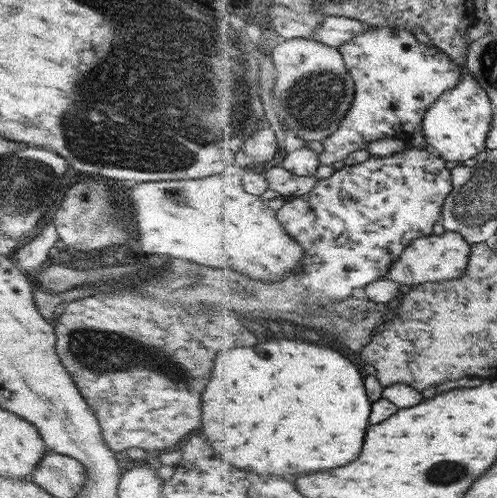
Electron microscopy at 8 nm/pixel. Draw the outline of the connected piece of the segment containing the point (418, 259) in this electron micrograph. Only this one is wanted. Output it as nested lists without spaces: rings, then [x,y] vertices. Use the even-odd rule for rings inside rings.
[[[445,231],[442,235],[431,234],[420,238],[408,247],[399,262],[393,264],[387,278],[400,284],[417,284],[418,286],[464,278],[468,272],[471,246],[460,232]]]

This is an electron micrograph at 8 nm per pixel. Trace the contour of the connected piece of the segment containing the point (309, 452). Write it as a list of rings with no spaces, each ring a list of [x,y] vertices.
[[[276,340],[276,342],[260,344],[260,356],[258,356],[256,348],[234,348],[230,352],[230,356],[228,356],[228,352],[222,352],[222,356],[216,356],[212,378],[202,394],[202,430],[208,438],[208,442],[212,444],[216,458],[222,458],[222,460],[230,458],[232,464],[236,464],[242,470],[248,470],[248,472],[252,470],[252,472],[260,472],[260,474],[280,474],[294,482],[300,474],[326,472],[326,470],[342,468],[342,466],[356,462],[364,452],[372,408],[374,408],[374,402],[367,391],[366,377],[350,358],[340,354],[338,350],[318,346],[318,344],[306,344],[306,342],[298,342],[298,340]]]

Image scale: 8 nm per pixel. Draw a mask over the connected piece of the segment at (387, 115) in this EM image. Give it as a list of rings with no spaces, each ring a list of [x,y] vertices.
[[[367,23],[367,32],[349,40],[339,49],[343,52],[348,68],[357,82],[357,95],[351,112],[343,121],[340,130],[326,139],[325,151],[321,153],[321,161],[326,166],[334,167],[336,162],[346,160],[350,154],[364,150],[376,140],[397,138],[402,134],[416,134],[420,128],[424,130],[424,120],[428,110],[442,98],[445,92],[451,91],[462,82],[464,65],[460,65],[439,47],[430,47],[420,42],[405,26],[375,26]]]

